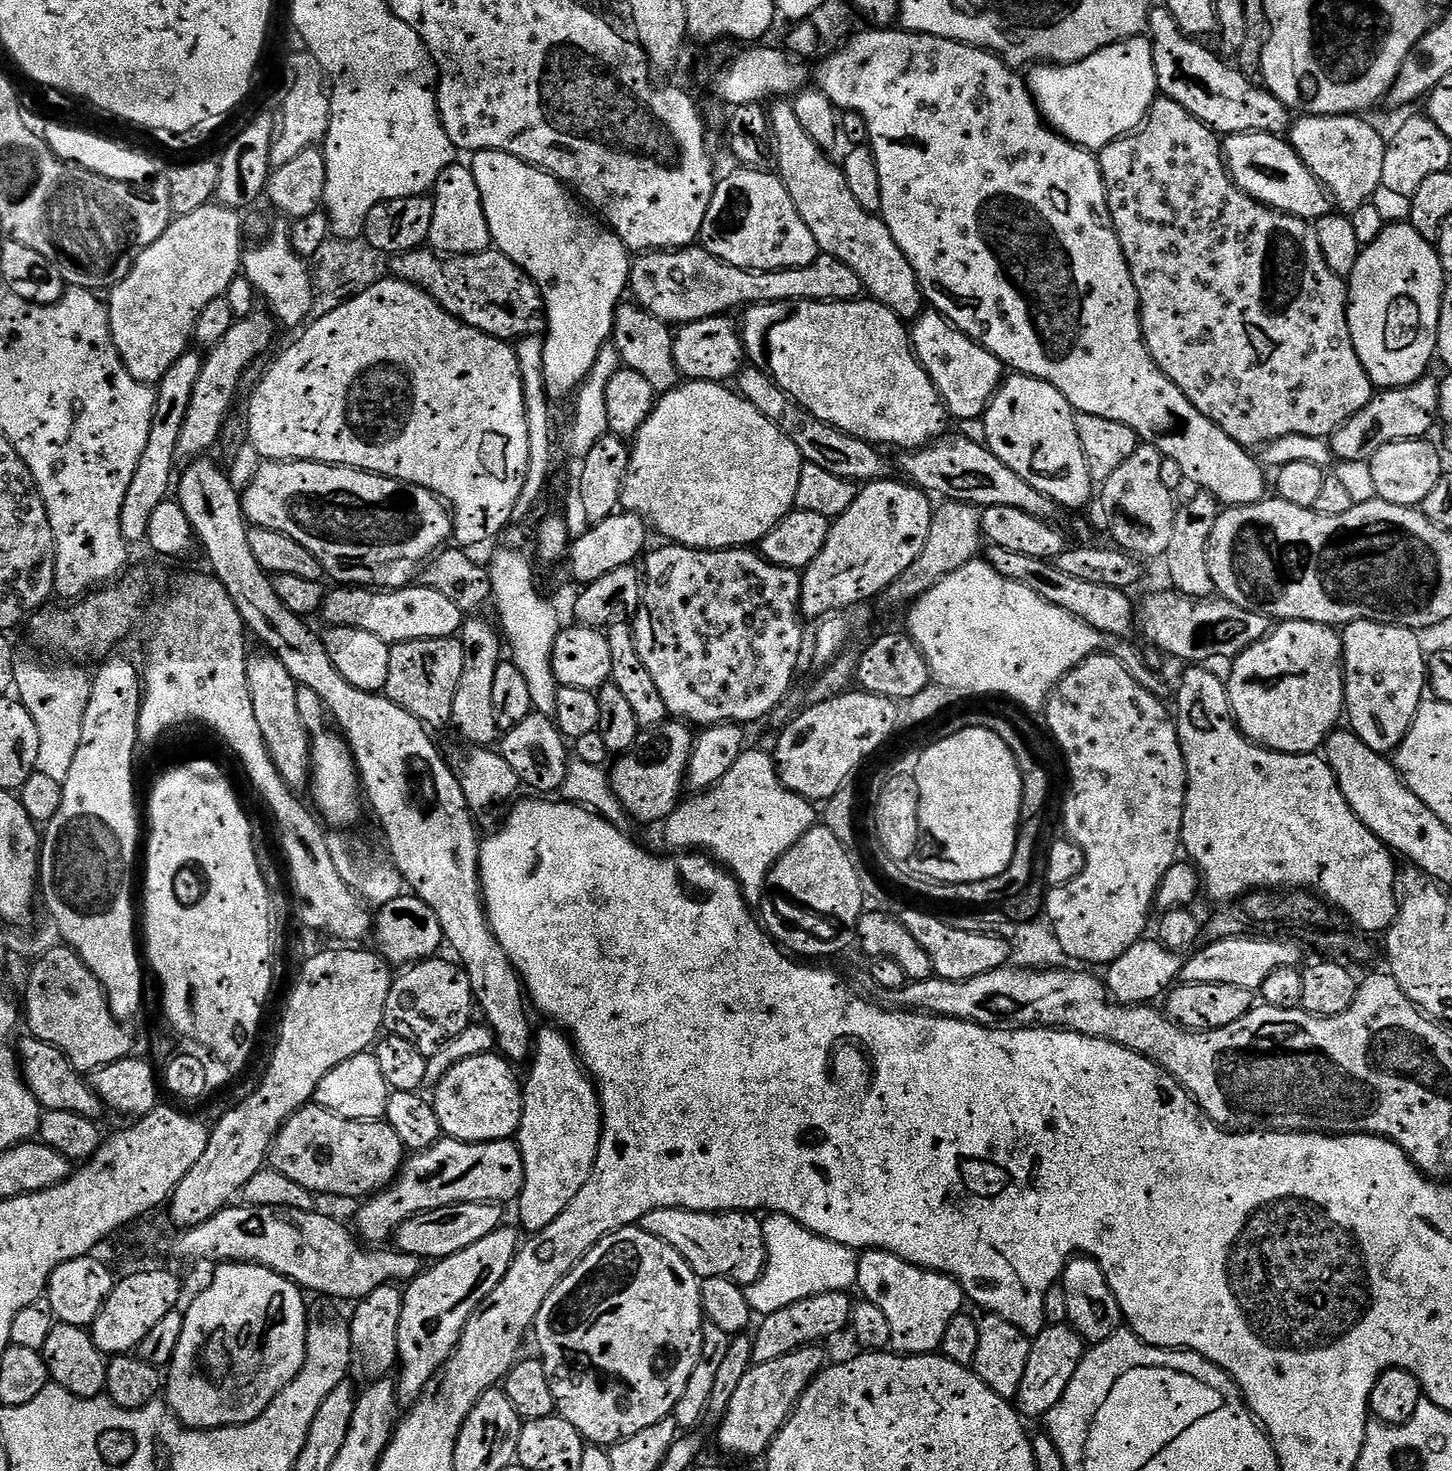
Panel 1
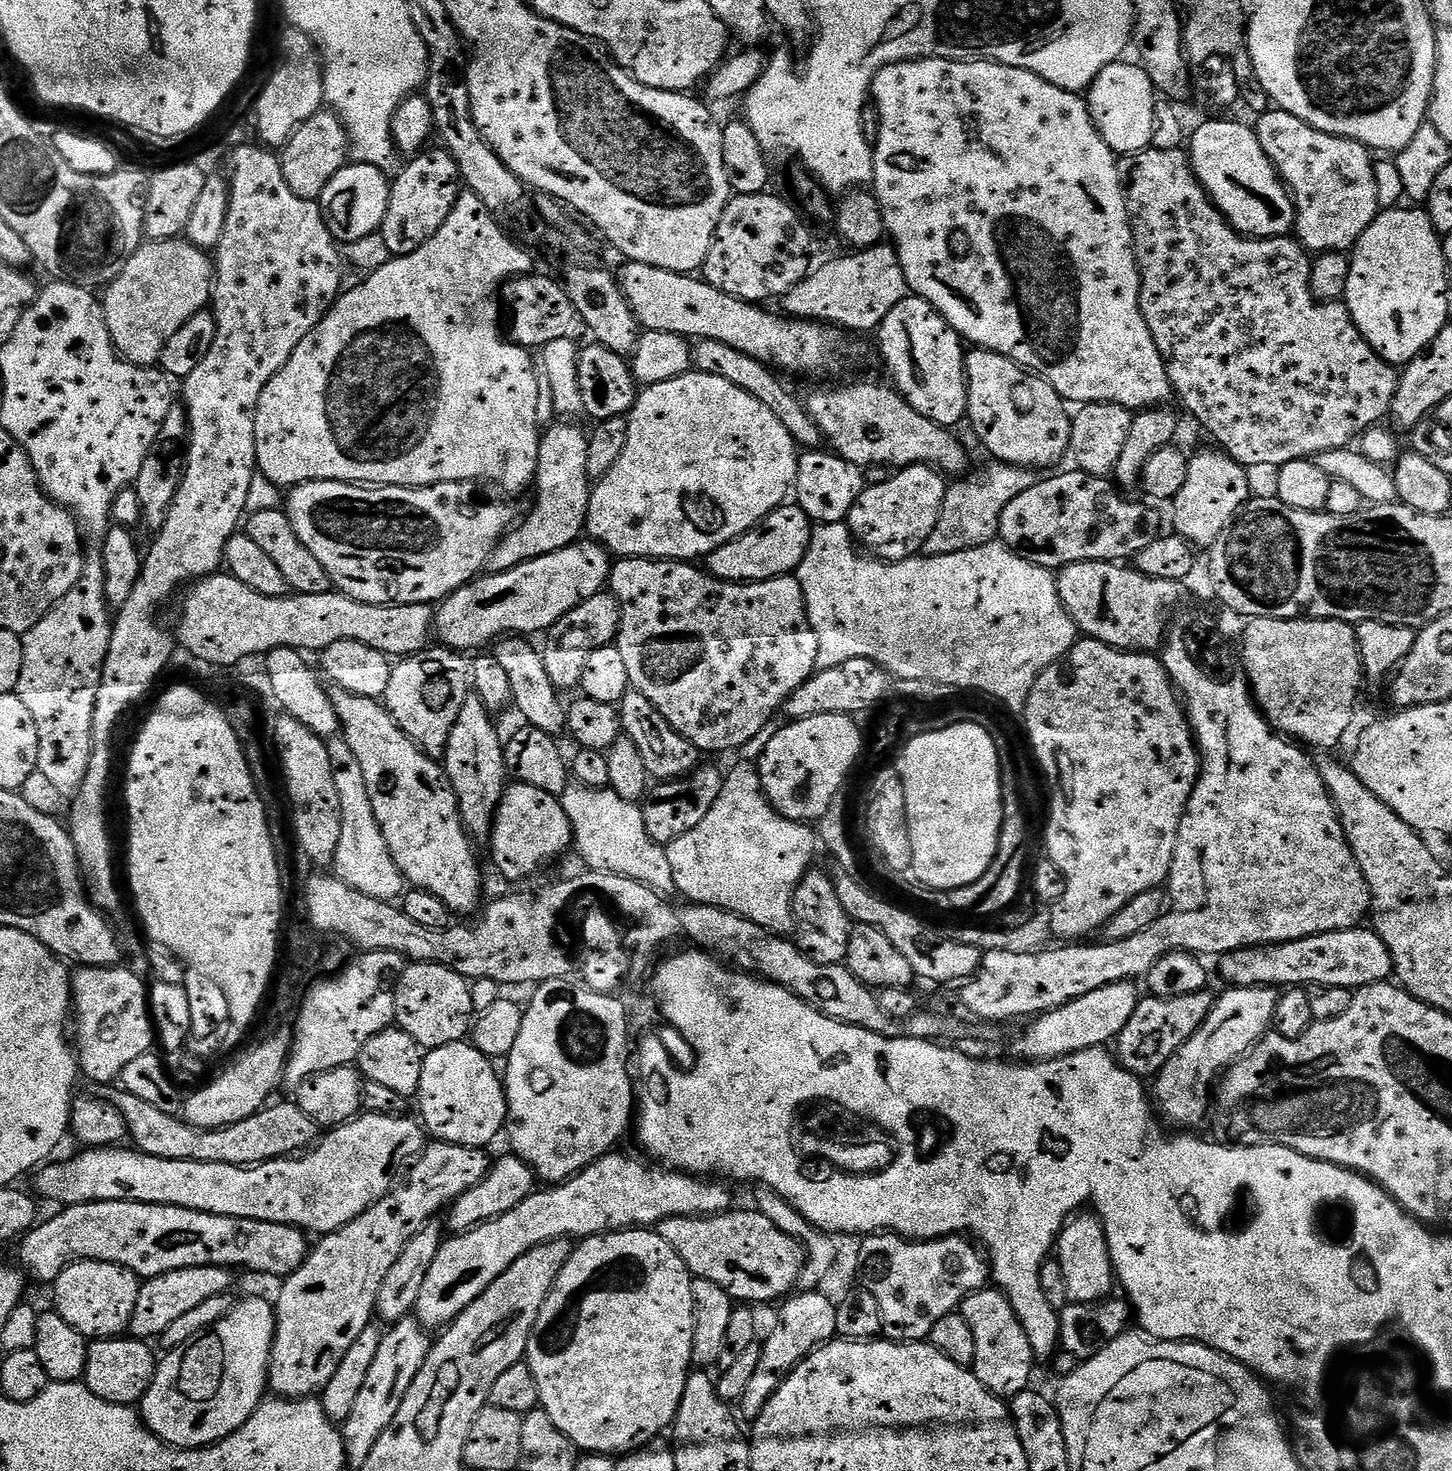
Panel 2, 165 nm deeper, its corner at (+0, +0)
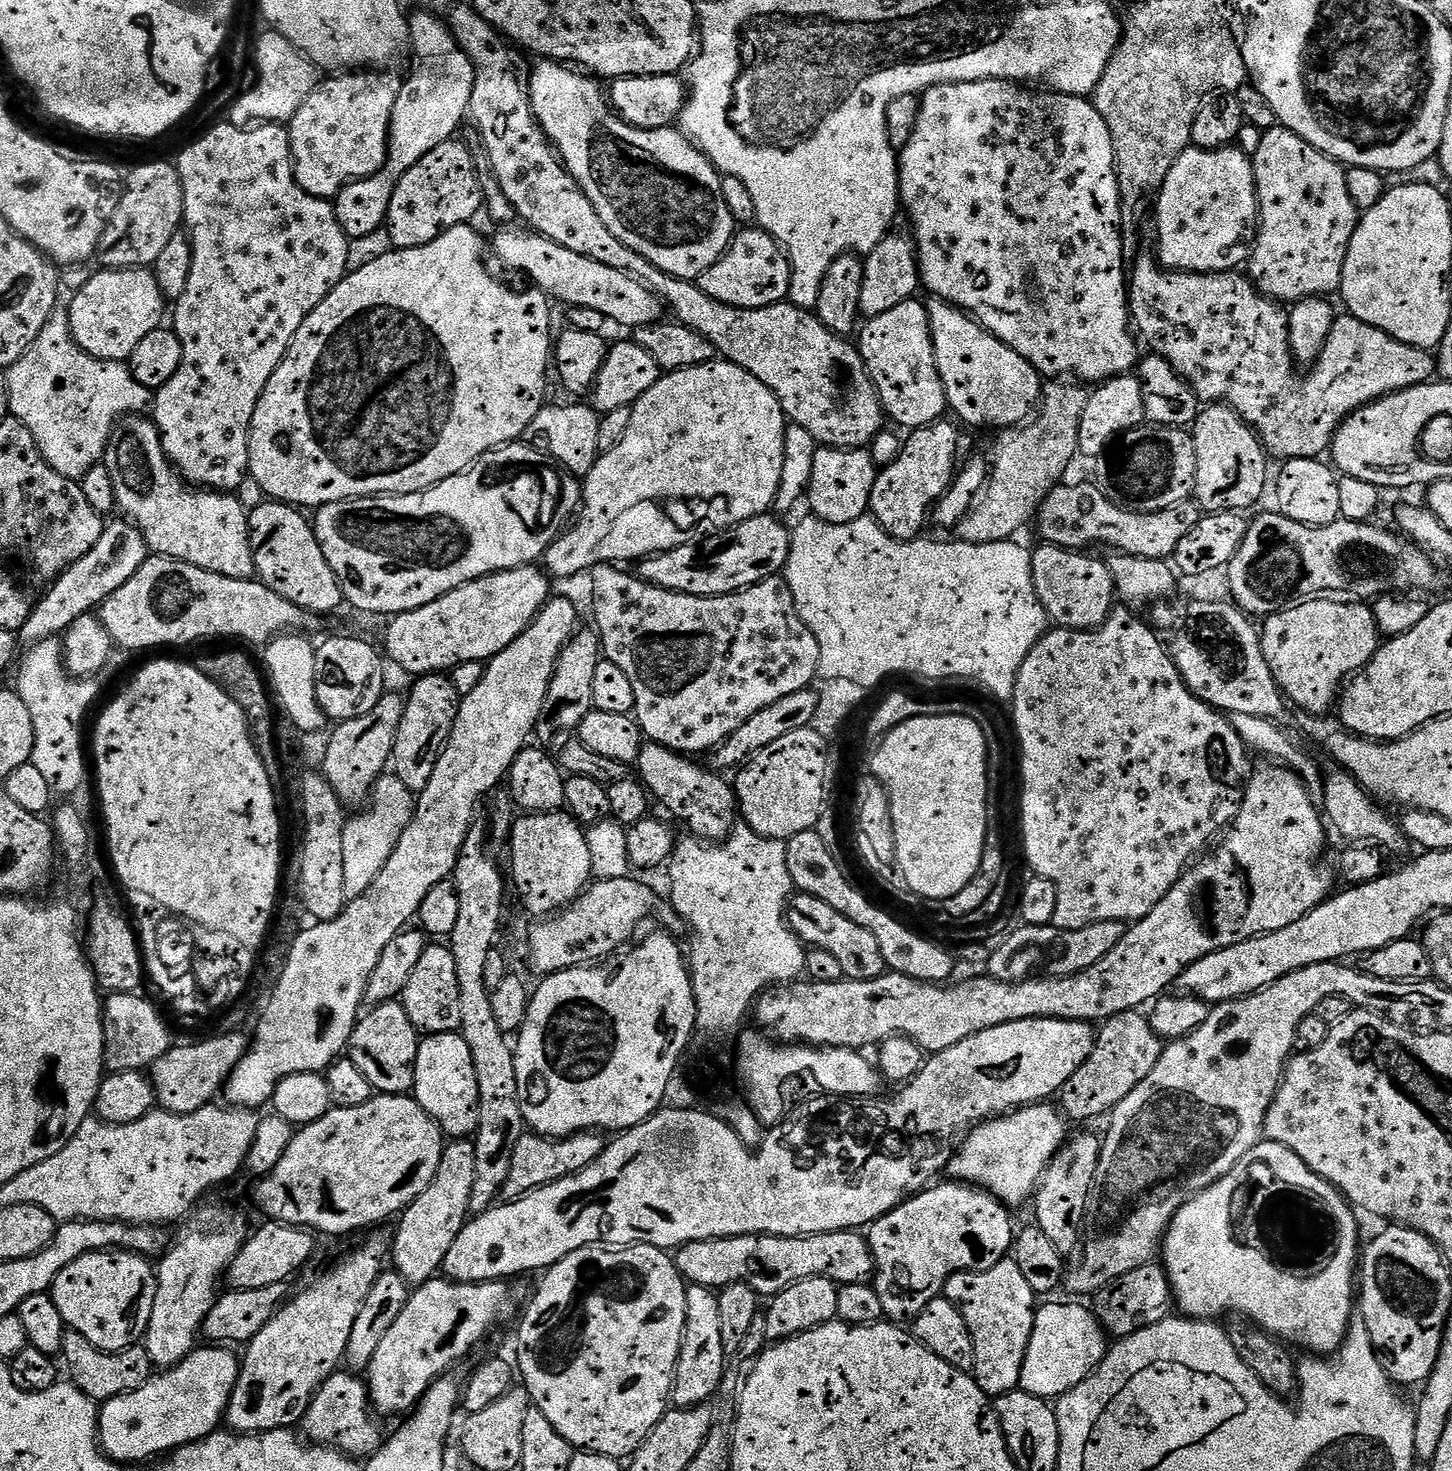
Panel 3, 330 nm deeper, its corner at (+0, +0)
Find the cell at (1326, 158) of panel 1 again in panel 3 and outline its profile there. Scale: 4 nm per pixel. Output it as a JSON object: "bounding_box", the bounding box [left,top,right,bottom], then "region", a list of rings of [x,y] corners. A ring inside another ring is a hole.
{"bounding_box":[1250,126,1361,302],"region":[[[1283,126],[1267,129],[1258,152],[1251,157],[1256,197],[1260,203],[1258,231],[1250,249],[1252,283],[1277,302],[1295,302],[1311,296],[1328,298],[1339,293],[1350,238],[1354,238],[1354,230],[1361,217],[1347,186],[1345,165],[1332,160],[1325,152],[1310,146],[1310,142]]]}

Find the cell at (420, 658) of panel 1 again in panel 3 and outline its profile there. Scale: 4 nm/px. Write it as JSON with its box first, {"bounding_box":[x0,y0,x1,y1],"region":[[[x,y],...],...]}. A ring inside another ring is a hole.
{"bounding_box":[390,674,462,794],"region":[[[448,674],[422,676],[415,683],[416,685],[406,692],[404,713],[396,731],[390,764],[394,774],[402,778],[402,786],[406,786],[414,794],[419,794],[426,790],[426,782],[430,782],[430,774],[434,774],[434,766],[438,762],[440,752],[454,730],[462,698],[458,690],[454,690],[454,682]]]}

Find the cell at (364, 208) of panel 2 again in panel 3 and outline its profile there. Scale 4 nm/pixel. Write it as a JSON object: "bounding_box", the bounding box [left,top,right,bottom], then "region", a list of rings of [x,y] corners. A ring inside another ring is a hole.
{"bounding_box":[334,10,475,238],"region":[[[418,10],[409,15],[408,28],[412,64],[410,74],[401,83],[395,98],[388,131],[388,160],[374,175],[352,181],[334,198],[336,217],[350,238],[361,237],[383,227],[387,221],[390,198],[402,174],[406,174],[434,147],[451,139],[468,114],[475,84],[473,66],[457,46],[445,21],[435,13]]]}

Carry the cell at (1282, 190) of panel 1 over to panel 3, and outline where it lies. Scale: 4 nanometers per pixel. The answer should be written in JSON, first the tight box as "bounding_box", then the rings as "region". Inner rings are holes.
{"bounding_box":[1155,146,1260,272],"region":[[[1190,146],[1170,166],[1156,200],[1155,255],[1163,268],[1178,272],[1231,272],[1247,261],[1258,231],[1260,203],[1256,197],[1256,179],[1252,157],[1239,146],[1198,148]]]}

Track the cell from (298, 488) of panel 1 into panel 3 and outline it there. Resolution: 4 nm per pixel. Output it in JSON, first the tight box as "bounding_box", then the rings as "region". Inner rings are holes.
{"bounding_box":[314,442,582,618],"region":[[[513,442],[503,444],[500,448],[487,452],[481,456],[475,465],[467,472],[460,472],[457,476],[446,478],[438,482],[432,488],[427,488],[424,492],[414,494],[402,494],[393,496],[385,494],[382,496],[360,496],[356,500],[343,500],[342,502],[330,502],[324,504],[314,512],[314,527],[316,537],[322,546],[322,554],[326,554],[326,562],[330,562],[330,570],[338,578],[338,582],[344,591],[344,599],[350,605],[353,604],[360,612],[377,612],[383,618],[398,616],[402,612],[418,610],[438,598],[442,598],[448,592],[453,592],[455,588],[460,588],[463,584],[474,582],[478,578],[488,576],[491,572],[505,572],[515,568],[527,568],[535,565],[543,557],[545,550],[556,541],[556,537],[565,531],[569,523],[568,515],[575,513],[582,504],[582,484],[576,476],[556,473],[557,465],[543,451],[539,452],[528,442]]]}

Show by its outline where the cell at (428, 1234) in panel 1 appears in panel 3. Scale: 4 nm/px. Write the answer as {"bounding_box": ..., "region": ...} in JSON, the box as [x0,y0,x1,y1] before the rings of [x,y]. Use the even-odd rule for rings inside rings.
{"bounding_box":[503,1130,605,1200],"region":[[[531,1130],[525,1131],[524,1136],[518,1138],[518,1146],[514,1146],[514,1158],[510,1158],[510,1174],[504,1183],[503,1199],[521,1200],[527,1192],[581,1172],[594,1162],[594,1158],[604,1153],[605,1143],[605,1137],[596,1130],[575,1132],[573,1136],[559,1138],[540,1136]]]}

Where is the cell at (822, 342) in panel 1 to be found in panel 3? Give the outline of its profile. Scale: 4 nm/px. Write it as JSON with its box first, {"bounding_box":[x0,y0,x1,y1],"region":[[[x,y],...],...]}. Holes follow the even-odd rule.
{"bounding_box":[496,226,662,330],"region":[[[504,226],[499,229],[496,236],[496,256],[508,268],[516,272],[525,272],[532,279],[531,283],[540,291],[546,293],[553,301],[561,300],[564,306],[574,308],[589,308],[598,310],[598,314],[604,316],[605,321],[621,324],[624,328],[635,330],[645,328],[647,324],[661,323],[660,308],[662,312],[662,301],[651,288],[644,285],[641,280],[631,276],[628,272],[614,270],[614,266],[602,266],[602,262],[594,262],[594,258],[586,258],[582,254],[574,254],[574,250],[566,250],[558,246],[552,240],[538,232],[529,230],[527,227]]]}

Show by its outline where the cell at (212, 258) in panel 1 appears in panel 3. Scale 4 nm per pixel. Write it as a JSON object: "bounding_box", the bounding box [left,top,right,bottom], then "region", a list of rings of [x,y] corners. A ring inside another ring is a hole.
{"bounding_box":[66,268,166,361],"region":[[[110,268],[96,273],[81,286],[66,309],[72,338],[86,354],[99,360],[127,361],[134,346],[165,323],[166,301],[160,295],[155,271],[148,268]]]}

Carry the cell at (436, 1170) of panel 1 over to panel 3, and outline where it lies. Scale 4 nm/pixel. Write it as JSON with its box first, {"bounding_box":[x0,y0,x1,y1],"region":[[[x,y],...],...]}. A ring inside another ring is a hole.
{"bounding_box":[226,1230,392,1434],"region":[[[376,1230],[371,1233],[365,1244],[360,1244],[345,1260],[328,1268],[305,1292],[291,1297],[262,1330],[248,1341],[240,1366],[240,1377],[234,1388],[234,1394],[228,1403],[226,1424],[237,1434],[255,1434],[257,1432],[273,1432],[279,1428],[295,1429],[301,1423],[312,1397],[326,1383],[329,1376],[341,1367],[346,1342],[350,1342],[350,1330],[354,1330],[354,1321],[362,1310],[362,1302],[366,1302],[366,1294],[370,1294],[370,1286],[378,1282],[378,1278],[386,1271],[386,1261],[392,1250],[389,1233]]]}

